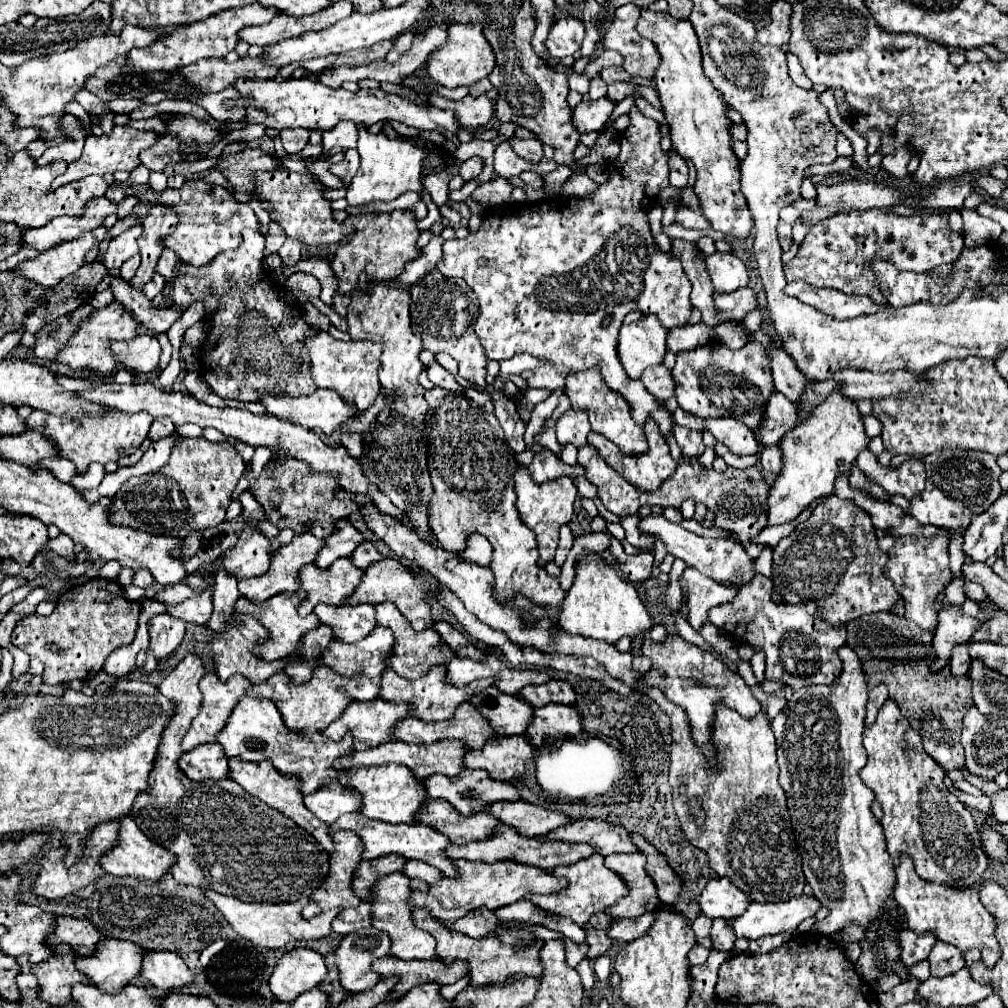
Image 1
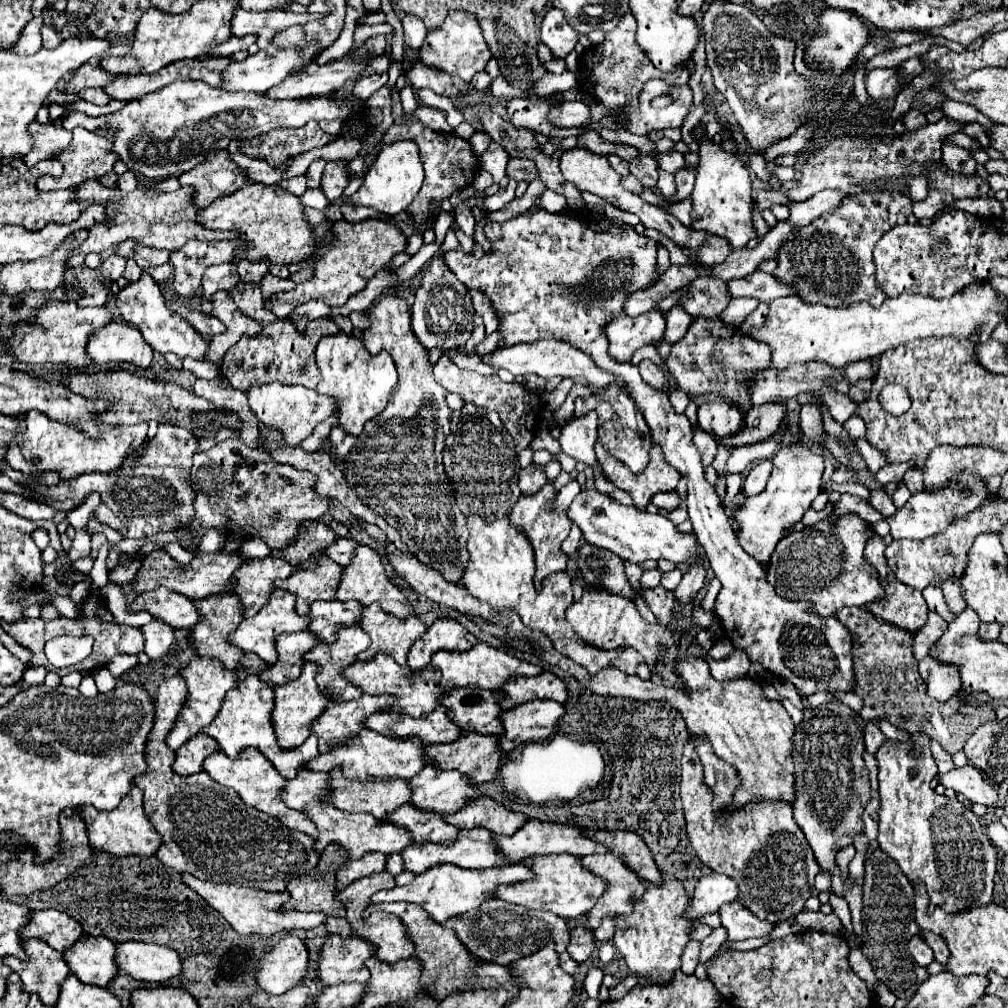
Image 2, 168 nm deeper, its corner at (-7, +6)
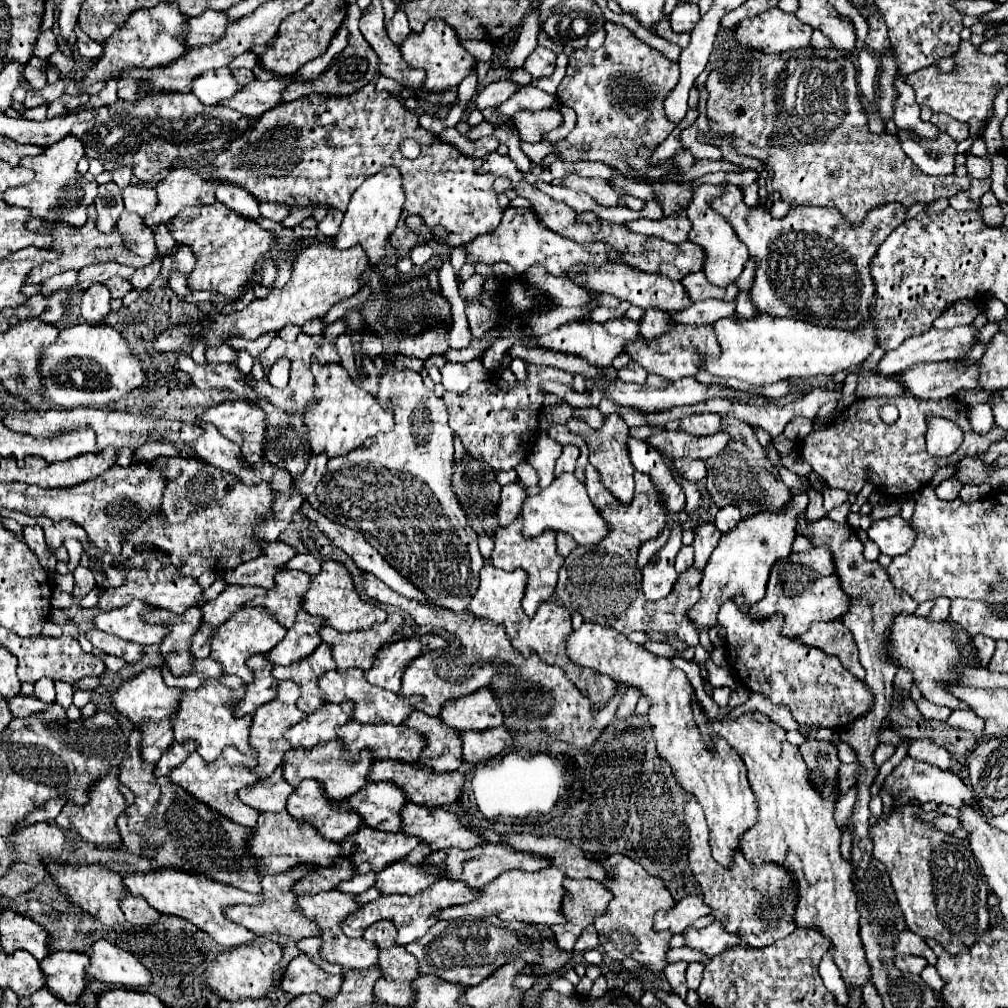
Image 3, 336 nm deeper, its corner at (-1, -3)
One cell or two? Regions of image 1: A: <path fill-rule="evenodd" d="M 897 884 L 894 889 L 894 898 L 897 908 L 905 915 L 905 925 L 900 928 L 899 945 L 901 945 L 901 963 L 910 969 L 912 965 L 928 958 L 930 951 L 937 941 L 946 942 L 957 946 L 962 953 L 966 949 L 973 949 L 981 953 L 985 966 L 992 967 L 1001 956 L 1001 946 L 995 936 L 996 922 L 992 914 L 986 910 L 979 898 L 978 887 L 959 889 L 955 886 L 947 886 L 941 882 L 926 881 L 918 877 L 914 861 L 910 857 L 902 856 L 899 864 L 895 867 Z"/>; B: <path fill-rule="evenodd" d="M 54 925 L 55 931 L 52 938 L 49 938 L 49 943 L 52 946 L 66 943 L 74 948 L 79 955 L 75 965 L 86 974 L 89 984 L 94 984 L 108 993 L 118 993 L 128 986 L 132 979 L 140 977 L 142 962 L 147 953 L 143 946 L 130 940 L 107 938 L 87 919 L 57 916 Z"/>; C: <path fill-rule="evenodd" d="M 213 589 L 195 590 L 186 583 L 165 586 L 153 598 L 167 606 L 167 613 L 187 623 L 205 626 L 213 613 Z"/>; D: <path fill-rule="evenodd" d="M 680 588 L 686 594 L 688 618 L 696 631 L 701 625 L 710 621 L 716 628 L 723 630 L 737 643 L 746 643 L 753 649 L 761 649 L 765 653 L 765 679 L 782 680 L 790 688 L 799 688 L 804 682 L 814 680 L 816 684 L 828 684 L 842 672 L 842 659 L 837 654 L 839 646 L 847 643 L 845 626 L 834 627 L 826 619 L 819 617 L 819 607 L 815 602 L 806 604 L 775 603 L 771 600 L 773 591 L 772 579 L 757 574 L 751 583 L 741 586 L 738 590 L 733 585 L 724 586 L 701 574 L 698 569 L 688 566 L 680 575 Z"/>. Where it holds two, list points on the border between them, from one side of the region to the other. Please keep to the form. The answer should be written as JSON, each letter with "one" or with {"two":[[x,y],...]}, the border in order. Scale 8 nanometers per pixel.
{"A":{"two":[[904,926],[907,926],[916,933],[932,932],[938,940]]},"B":{"two":[[105,938],[97,944],[92,954],[79,956]]},"C":"one","D":{"two":[[738,590],[732,598],[715,605],[707,613],[707,620]]}}

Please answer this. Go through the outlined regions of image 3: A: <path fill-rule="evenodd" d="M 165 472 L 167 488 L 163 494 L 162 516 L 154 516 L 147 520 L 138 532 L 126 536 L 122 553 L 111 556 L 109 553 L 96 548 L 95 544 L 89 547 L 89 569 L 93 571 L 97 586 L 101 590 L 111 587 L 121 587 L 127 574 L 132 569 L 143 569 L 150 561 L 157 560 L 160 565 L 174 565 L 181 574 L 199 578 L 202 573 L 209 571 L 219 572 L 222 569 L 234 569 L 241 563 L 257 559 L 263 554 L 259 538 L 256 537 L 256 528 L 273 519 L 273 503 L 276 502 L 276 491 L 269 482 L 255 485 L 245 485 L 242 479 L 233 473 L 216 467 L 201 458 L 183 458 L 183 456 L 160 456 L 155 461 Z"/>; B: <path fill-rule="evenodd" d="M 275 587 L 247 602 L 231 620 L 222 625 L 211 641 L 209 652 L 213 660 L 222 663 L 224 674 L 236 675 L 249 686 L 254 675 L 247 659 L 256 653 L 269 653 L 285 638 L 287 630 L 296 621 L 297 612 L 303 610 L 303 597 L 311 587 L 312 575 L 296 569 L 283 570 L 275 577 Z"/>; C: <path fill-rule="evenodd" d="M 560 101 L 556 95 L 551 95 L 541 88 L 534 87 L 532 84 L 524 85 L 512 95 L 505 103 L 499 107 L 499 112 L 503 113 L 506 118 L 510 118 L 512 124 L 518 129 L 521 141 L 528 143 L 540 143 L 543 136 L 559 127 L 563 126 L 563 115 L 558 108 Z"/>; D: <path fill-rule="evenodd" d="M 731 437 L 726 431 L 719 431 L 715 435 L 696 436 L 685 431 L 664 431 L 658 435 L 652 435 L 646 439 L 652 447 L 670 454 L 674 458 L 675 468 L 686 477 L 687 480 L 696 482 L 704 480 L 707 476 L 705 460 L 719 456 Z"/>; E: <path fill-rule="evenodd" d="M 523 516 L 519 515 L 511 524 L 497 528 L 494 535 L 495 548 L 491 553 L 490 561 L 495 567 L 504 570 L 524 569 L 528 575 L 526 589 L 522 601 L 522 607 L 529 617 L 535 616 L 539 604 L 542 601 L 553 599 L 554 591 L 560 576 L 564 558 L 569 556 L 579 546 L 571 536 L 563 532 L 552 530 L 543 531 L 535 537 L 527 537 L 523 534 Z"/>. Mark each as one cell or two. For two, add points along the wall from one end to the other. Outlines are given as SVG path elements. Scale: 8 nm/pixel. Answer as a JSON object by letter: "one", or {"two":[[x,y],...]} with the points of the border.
{"A":"one","B":{"two":[[245,606],[261,605],[268,608],[287,629]]},"C":{"two":[[557,108],[543,107],[537,110],[521,110],[509,117]]},"D":{"two":[[674,459],[687,456],[691,459],[704,460]]},"E":{"two":[[556,532],[555,551],[563,558]]}}

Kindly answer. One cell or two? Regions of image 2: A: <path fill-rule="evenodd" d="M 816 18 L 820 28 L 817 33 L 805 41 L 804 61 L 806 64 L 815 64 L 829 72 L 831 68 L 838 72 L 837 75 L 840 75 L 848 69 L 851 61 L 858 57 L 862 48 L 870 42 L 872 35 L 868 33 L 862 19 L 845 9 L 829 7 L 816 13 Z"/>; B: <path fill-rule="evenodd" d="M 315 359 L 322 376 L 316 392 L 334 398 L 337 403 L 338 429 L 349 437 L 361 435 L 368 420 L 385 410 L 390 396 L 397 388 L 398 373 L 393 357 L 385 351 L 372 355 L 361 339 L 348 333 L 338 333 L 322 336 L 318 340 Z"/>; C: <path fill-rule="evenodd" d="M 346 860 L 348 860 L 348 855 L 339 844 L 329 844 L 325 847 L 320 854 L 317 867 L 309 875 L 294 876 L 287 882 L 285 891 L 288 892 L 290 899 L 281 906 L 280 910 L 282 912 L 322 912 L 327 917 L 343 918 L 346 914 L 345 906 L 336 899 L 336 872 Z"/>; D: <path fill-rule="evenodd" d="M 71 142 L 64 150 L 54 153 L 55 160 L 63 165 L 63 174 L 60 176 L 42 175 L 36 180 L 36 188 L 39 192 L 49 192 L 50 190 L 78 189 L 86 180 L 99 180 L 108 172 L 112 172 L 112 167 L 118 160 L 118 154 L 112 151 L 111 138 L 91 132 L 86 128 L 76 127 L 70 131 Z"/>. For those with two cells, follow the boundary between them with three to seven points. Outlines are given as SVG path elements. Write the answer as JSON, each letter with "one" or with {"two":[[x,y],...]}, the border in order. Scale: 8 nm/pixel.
{"A":"one","B":"one","C":"one","D":"one"}

